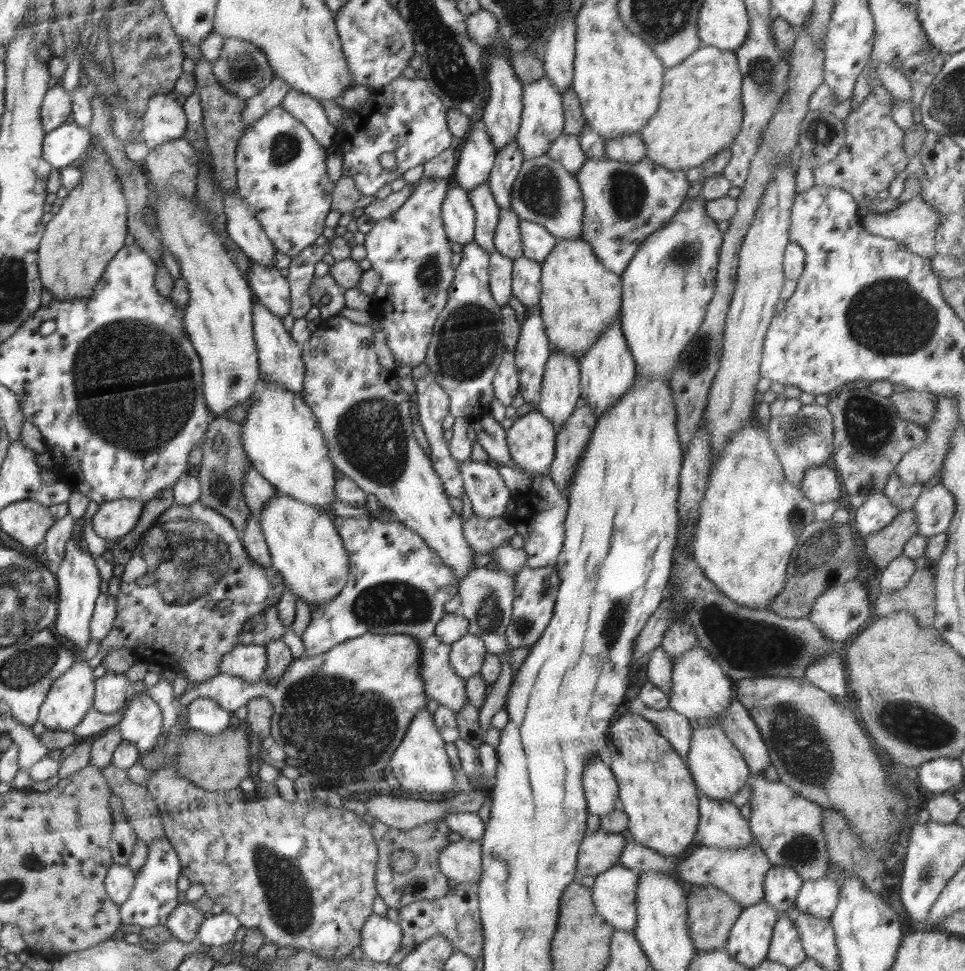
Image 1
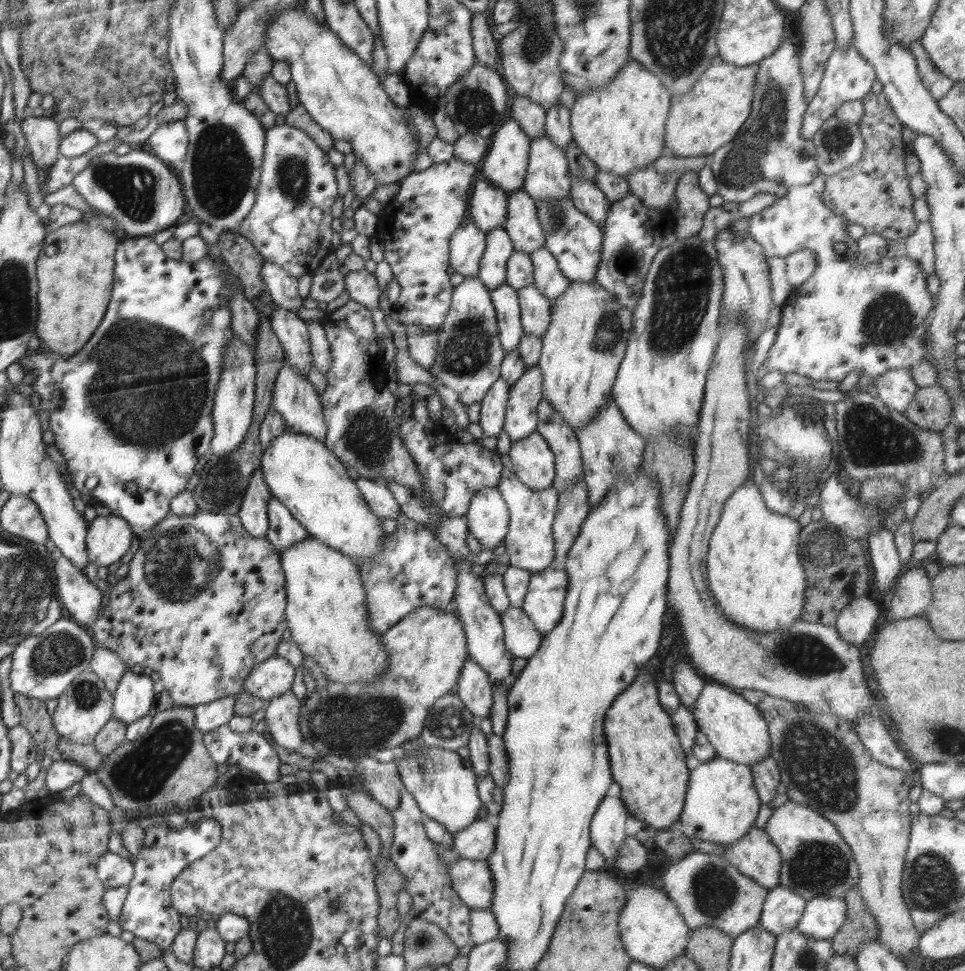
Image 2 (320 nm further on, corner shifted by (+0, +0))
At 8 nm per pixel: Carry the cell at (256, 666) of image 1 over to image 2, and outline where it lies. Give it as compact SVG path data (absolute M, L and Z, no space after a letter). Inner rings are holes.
M274 655L257 664L244 681L244 690L264 702L282 697L293 687L296 669L286 660Z

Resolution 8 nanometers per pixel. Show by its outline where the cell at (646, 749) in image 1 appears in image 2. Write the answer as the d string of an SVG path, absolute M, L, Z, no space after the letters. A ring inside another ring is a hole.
M640 672L606 711L603 729L613 782L621 788L621 800L626 810L631 812L632 817L640 819L644 826L666 830L674 821L679 820L686 798L691 765L681 747L671 715L660 706L657 685L652 674Z

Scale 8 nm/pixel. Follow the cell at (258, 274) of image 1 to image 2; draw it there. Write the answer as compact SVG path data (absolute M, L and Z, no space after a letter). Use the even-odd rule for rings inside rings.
M275 306L270 322L285 352L285 360L307 378L310 365L313 364L307 322L296 312L281 306Z

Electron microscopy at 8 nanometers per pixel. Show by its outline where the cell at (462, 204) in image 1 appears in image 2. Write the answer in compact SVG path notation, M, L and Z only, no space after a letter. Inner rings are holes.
M468 216L450 239L449 266L464 277L477 276L486 241L485 232Z

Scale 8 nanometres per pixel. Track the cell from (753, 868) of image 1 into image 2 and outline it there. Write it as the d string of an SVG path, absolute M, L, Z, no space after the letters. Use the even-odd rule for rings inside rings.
M697 850L686 854L677 864L670 865L662 880L662 889L676 905L690 931L710 926L730 935L733 940L759 925L769 892L752 877L742 874L720 853Z

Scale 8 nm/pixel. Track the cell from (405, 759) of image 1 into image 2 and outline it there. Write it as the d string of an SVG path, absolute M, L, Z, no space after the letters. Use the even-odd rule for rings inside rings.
M421 741L419 744L421 750L419 754L415 756L404 754L395 760L403 785L427 818L437 820L444 825L449 834L455 835L475 822L482 808L483 804L476 788L476 776L472 767L463 763L456 751L426 746Z

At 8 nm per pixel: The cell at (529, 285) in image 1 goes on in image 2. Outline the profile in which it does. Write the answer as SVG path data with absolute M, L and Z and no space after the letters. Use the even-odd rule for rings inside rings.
M533 284L517 291L523 334L542 338L551 321L551 302Z

